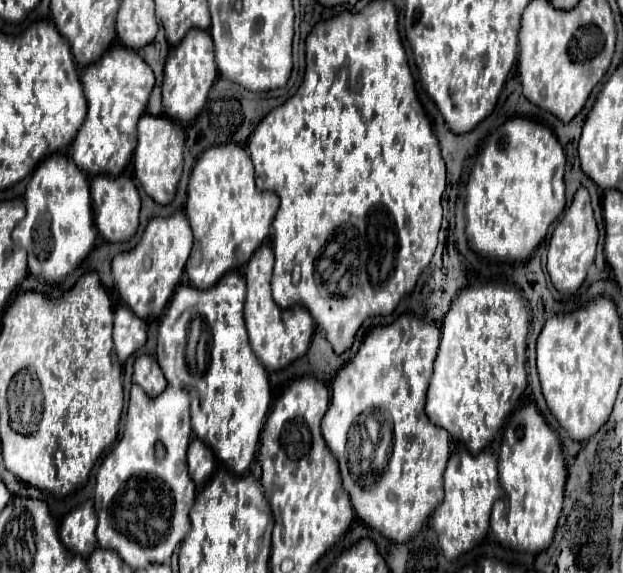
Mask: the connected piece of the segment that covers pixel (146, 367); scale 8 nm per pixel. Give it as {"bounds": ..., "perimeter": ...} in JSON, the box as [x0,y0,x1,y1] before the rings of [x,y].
{"bounds":[134,354,166,396],"perimeter":[[[142,354],[134,362],[134,382],[148,394],[156,396],[166,388],[166,378],[154,356]]]}

